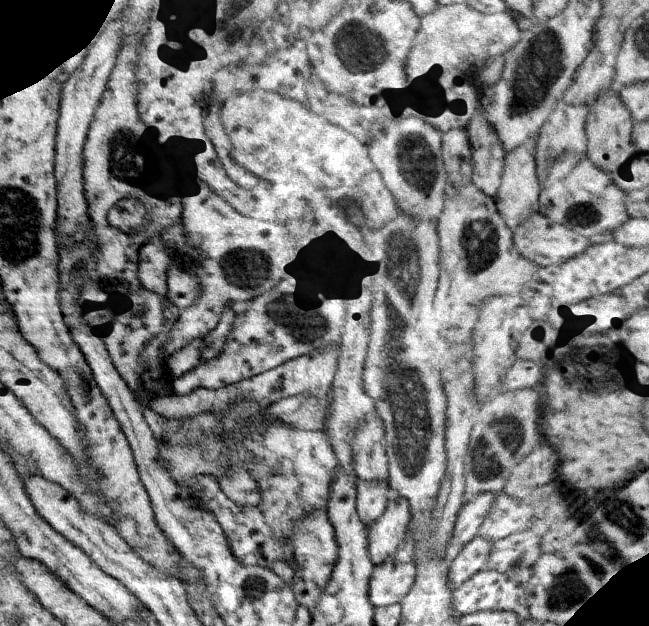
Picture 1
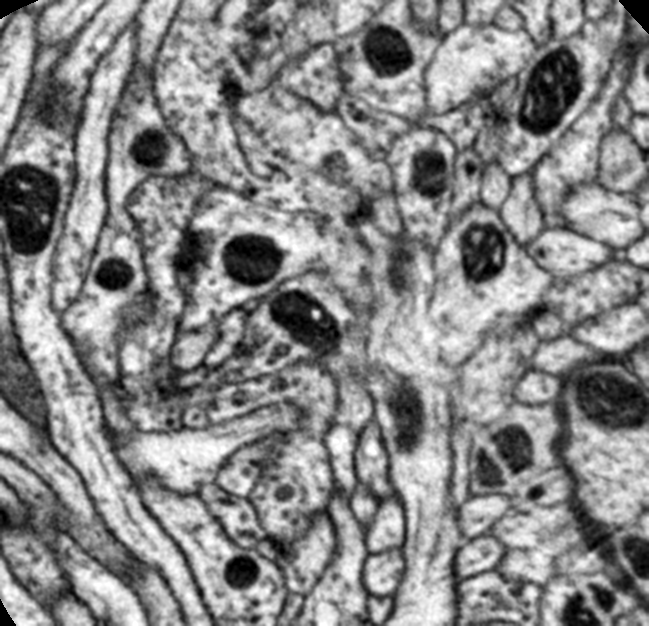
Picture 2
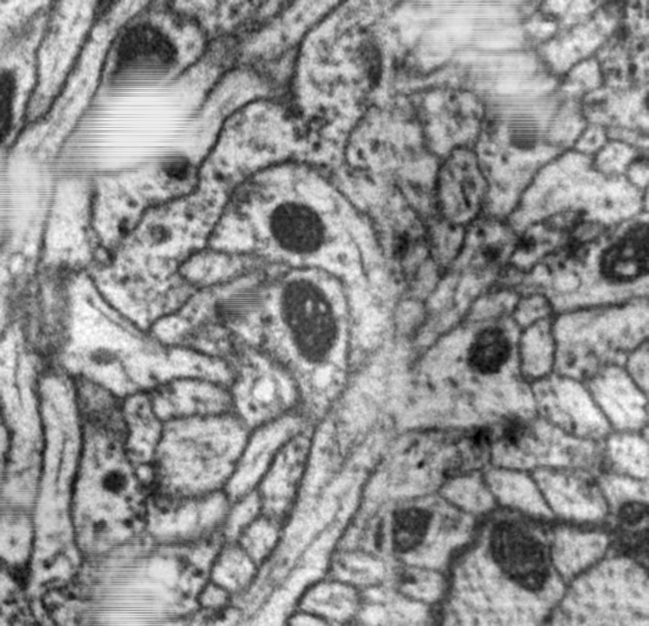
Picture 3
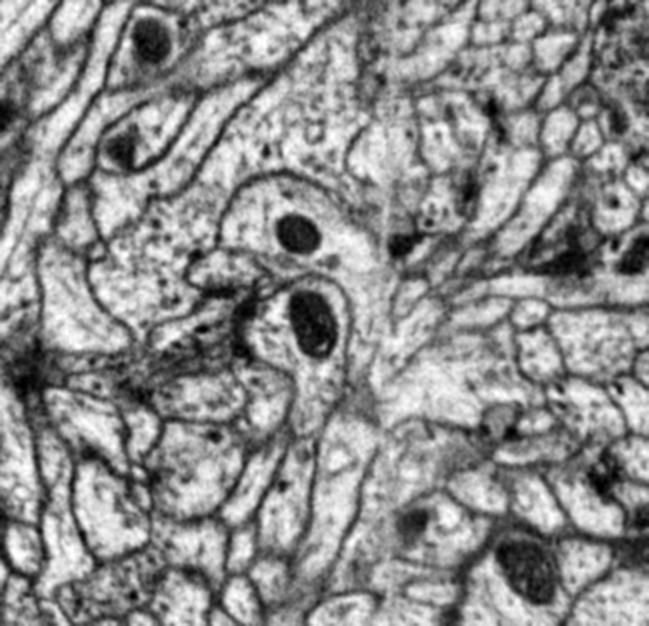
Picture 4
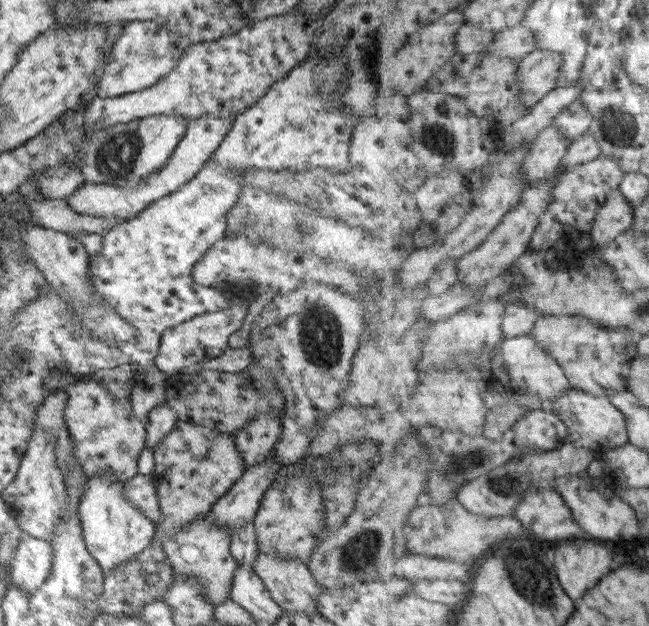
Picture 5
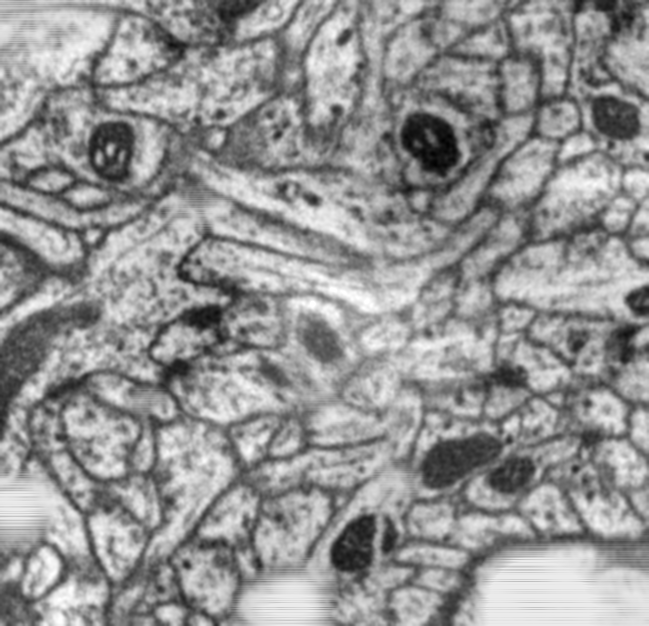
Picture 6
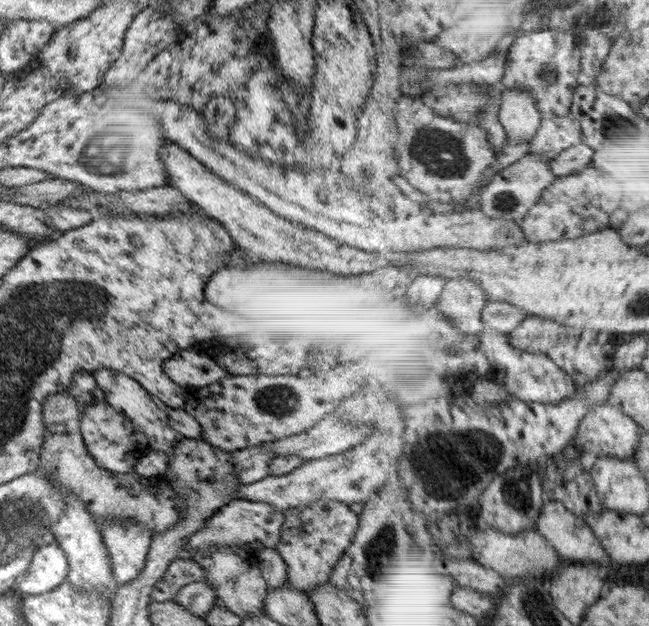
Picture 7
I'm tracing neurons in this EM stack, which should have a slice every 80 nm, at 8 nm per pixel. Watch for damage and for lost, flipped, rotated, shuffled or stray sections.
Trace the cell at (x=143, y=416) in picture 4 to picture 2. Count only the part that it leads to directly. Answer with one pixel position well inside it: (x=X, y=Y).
(x=239, y=519)

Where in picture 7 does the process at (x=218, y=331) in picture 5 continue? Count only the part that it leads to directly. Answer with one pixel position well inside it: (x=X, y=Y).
(x=191, y=370)

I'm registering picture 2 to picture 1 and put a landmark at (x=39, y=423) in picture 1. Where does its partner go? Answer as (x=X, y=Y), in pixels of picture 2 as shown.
(x=14, y=416)

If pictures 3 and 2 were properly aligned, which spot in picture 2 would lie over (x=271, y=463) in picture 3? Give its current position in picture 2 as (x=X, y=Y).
(x=363, y=467)

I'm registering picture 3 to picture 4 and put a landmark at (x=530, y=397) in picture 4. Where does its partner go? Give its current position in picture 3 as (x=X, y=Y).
(x=526, y=404)

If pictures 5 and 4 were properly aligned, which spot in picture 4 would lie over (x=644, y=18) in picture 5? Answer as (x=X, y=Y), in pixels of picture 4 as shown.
(x=642, y=2)

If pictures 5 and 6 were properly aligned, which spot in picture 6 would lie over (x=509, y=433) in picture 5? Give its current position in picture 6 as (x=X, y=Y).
(x=507, y=425)

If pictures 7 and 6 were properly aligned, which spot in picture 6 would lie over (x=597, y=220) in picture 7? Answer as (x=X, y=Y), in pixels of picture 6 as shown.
(x=595, y=218)

